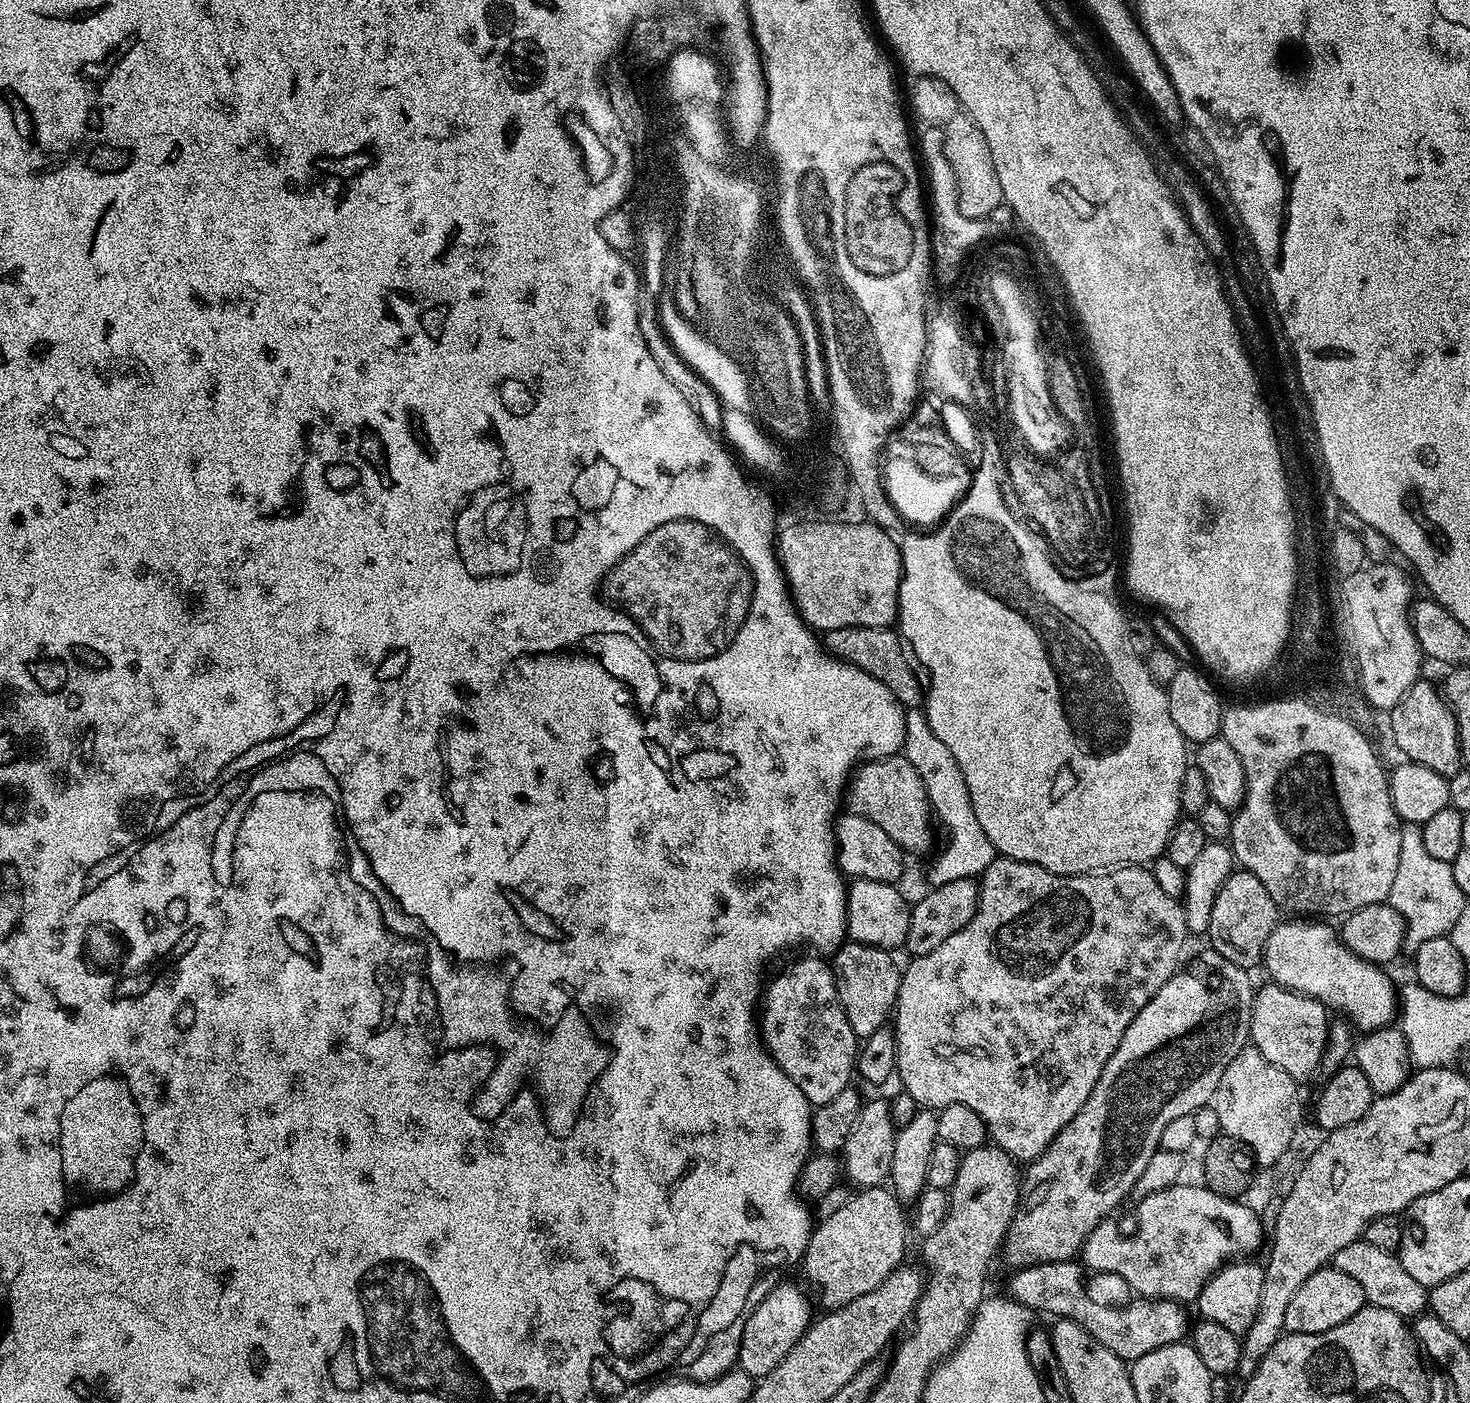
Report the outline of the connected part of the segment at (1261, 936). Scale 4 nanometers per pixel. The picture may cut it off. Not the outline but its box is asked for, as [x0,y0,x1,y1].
[1206,870,1278,970]

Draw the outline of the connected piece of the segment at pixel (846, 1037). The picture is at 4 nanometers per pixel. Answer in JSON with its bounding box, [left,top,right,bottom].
[758,954,858,1106]

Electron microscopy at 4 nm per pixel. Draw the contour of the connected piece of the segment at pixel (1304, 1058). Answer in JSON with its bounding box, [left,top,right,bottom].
[1251,984,1330,1082]

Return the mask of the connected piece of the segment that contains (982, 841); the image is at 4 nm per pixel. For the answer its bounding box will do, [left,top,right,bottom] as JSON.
[902,708,997,885]

